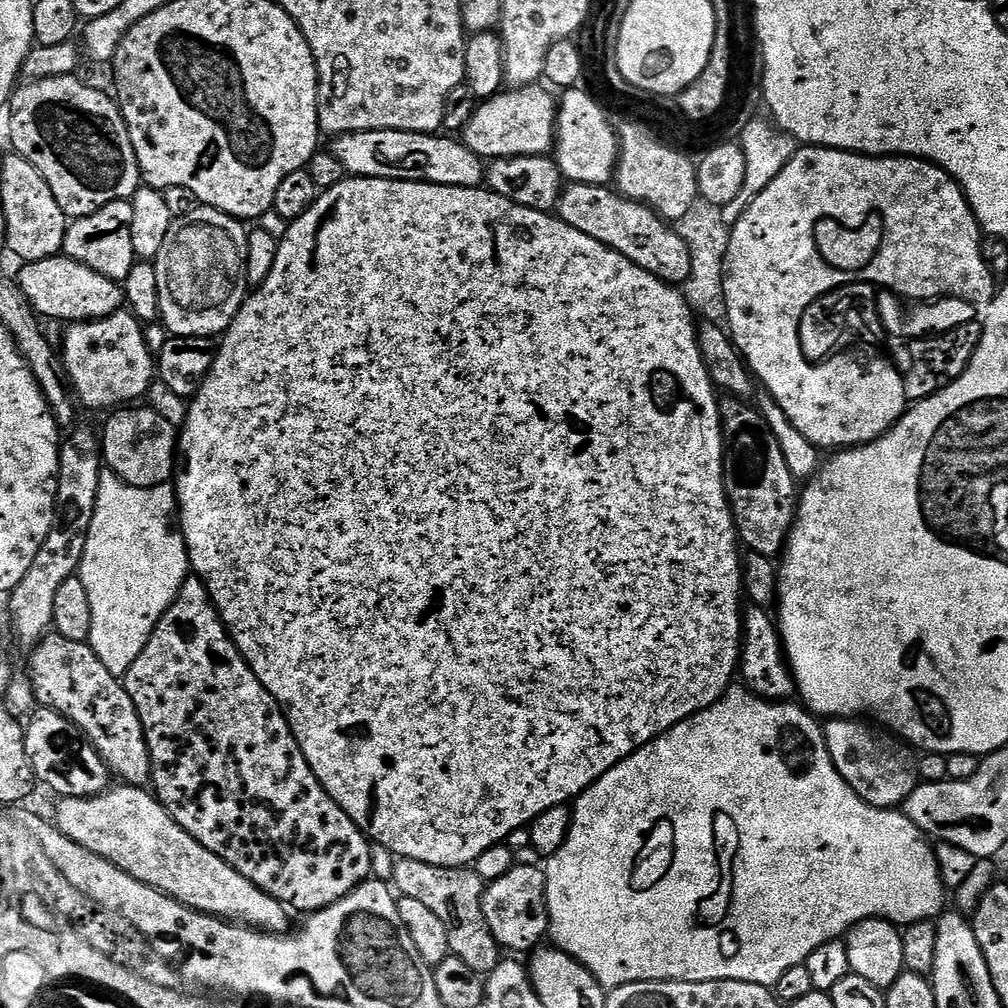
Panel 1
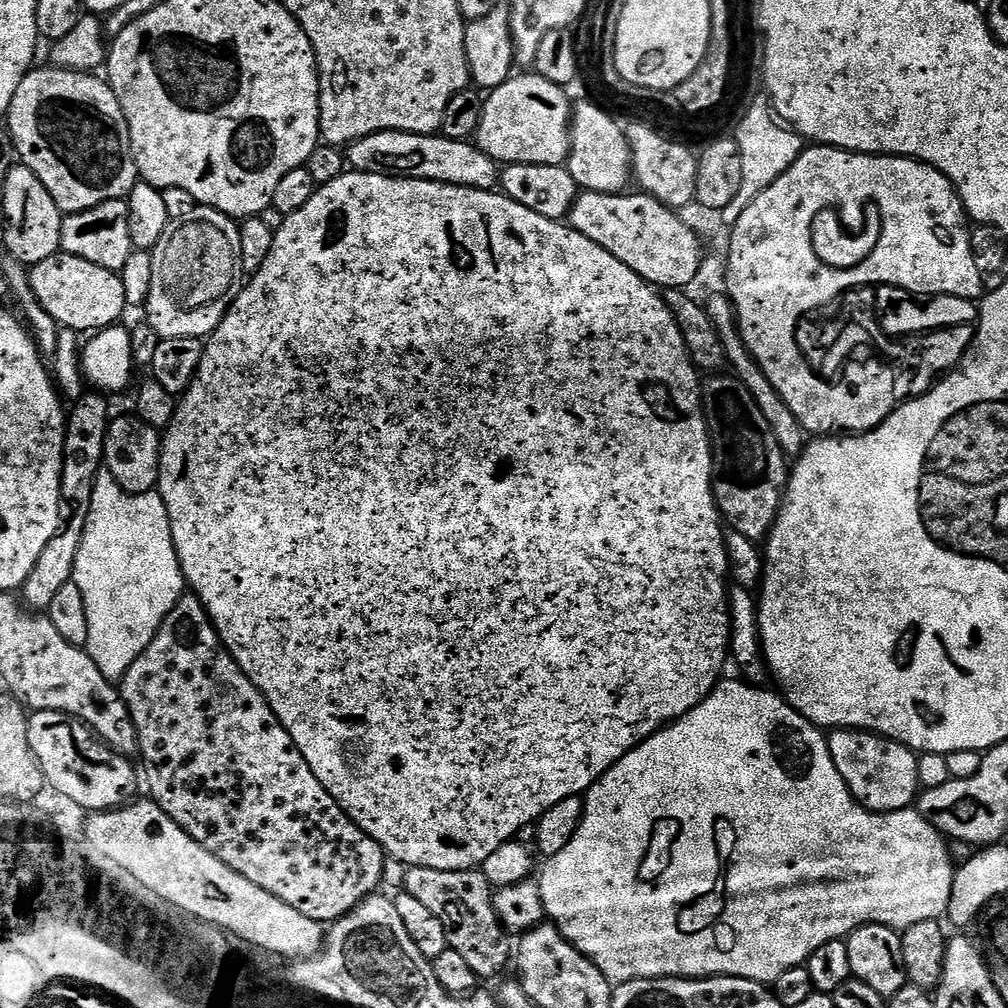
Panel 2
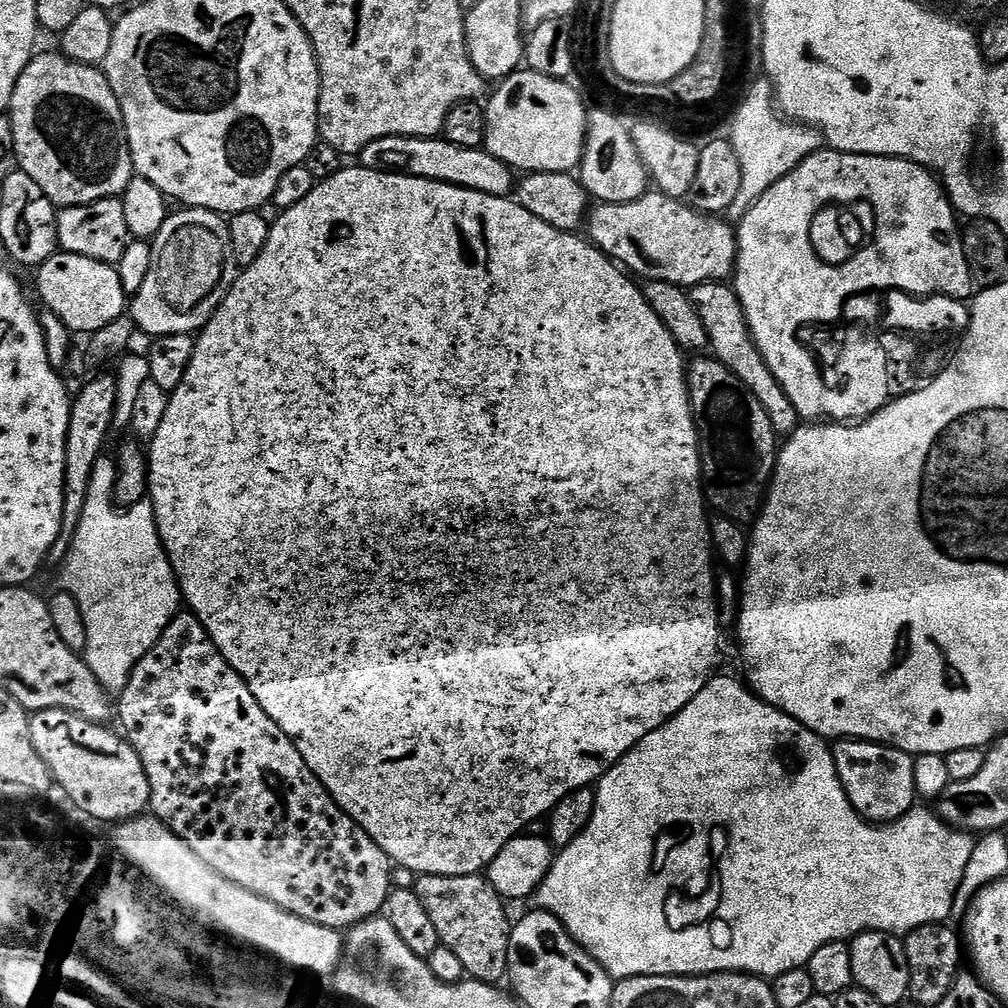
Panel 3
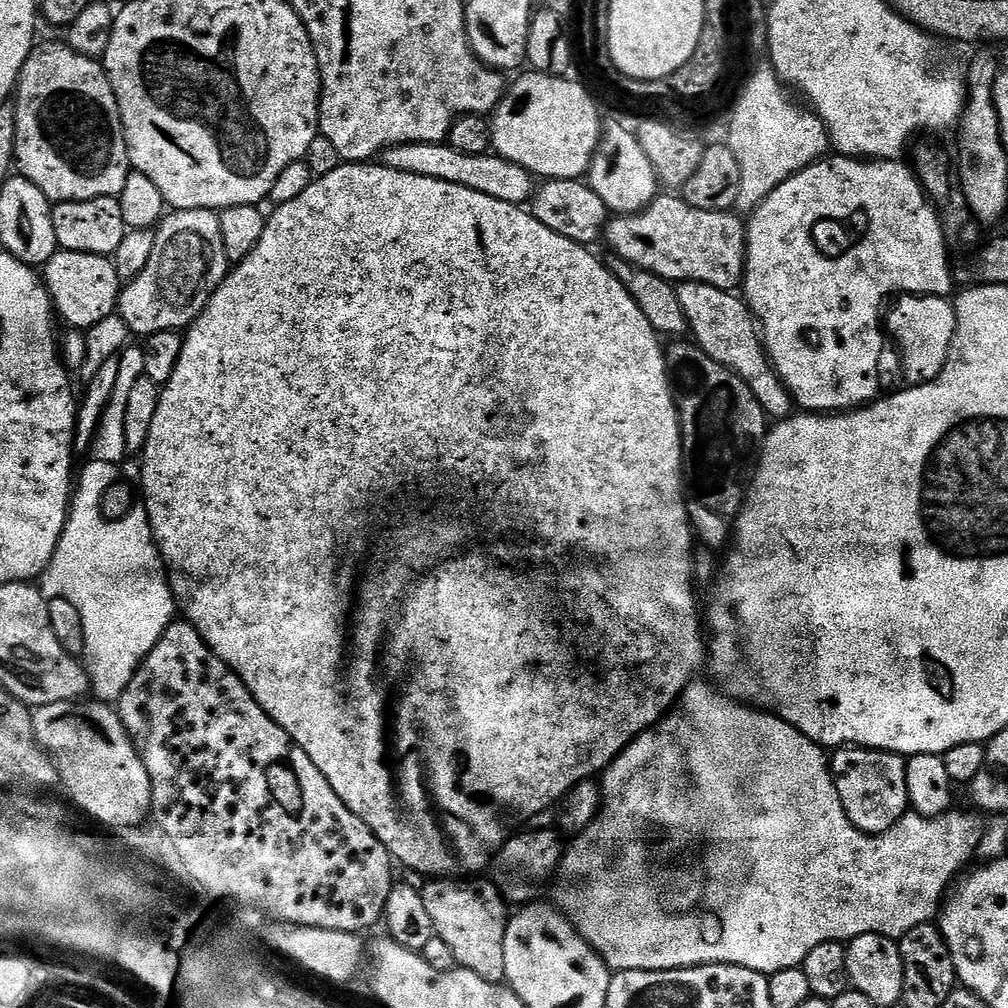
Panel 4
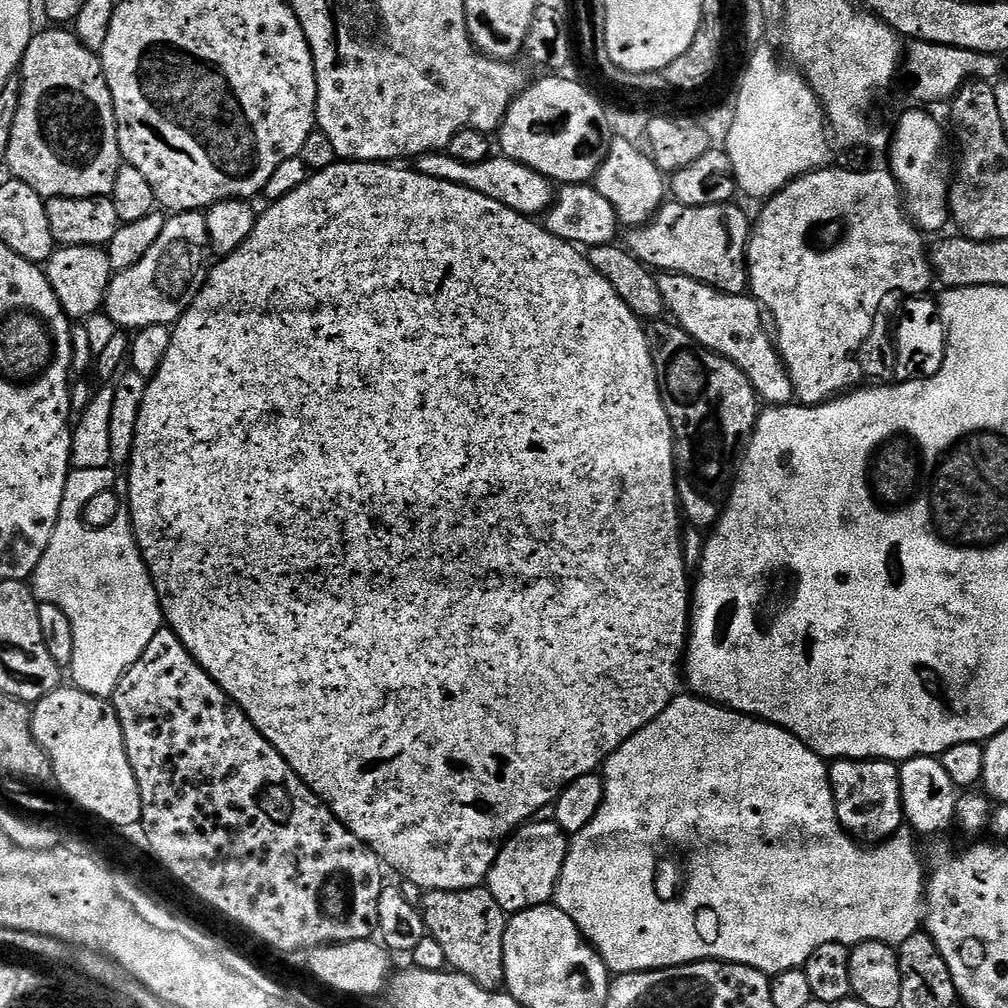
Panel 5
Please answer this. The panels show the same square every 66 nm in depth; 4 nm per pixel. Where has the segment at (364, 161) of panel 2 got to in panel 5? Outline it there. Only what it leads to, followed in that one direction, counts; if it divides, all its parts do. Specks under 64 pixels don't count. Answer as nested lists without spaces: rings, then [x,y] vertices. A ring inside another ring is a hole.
[[[427,152],[424,156],[415,157],[414,168],[424,176],[433,176],[455,184],[465,184],[470,190],[474,190],[478,194],[486,194],[486,198],[494,198],[510,210],[521,212],[526,217],[536,218],[547,213],[548,207],[552,205],[554,199],[553,181],[543,176],[542,173],[534,171],[530,166],[519,164],[516,160],[496,159],[489,158],[477,164],[463,164],[453,160],[447,154]]]

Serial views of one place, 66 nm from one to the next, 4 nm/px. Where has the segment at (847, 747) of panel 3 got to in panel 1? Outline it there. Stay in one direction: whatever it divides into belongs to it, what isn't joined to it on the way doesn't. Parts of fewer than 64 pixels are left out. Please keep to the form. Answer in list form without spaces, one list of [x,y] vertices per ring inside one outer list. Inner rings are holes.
[[[832,718],[823,725],[830,758],[838,774],[846,778],[850,787],[867,804],[873,804],[876,808],[895,809],[903,805],[904,801],[910,798],[917,784],[921,783],[917,757],[909,745],[899,739],[890,738],[887,731],[877,730],[875,727],[867,728],[859,722],[864,723],[856,718],[846,720]]]

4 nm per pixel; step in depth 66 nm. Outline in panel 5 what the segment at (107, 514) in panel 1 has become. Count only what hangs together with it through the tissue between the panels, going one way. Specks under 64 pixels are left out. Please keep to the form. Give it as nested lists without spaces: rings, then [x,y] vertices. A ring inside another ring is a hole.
[[[112,466],[104,469],[72,468],[69,471],[66,490],[62,490],[62,510],[58,514],[54,534],[50,534],[50,546],[46,546],[42,562],[38,562],[30,577],[30,587],[37,601],[40,604],[58,606],[58,610],[62,610],[66,618],[70,618],[70,630],[74,630],[71,683],[86,694],[105,698],[115,697],[116,688],[130,666],[143,658],[146,646],[150,646],[150,638],[154,638],[154,634],[158,634],[165,623],[152,575],[142,558],[140,547],[136,545],[136,534],[131,523],[118,519],[105,528],[89,528],[84,523],[84,511],[90,498],[109,491],[116,480],[116,473],[117,469]]]

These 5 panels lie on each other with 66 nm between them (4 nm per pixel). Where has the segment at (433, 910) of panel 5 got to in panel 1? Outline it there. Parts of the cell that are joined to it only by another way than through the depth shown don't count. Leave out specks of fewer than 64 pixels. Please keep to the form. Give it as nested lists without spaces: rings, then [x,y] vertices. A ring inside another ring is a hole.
[[[403,858],[397,859],[395,863],[392,868],[393,881],[391,880],[395,891],[400,896],[418,898],[418,902],[424,903],[429,910],[434,910],[434,914],[438,914],[442,926],[446,926],[449,953],[462,958],[462,962],[468,963],[481,974],[492,972],[502,959],[502,947],[483,917],[486,881],[476,873],[475,867],[443,868]]]

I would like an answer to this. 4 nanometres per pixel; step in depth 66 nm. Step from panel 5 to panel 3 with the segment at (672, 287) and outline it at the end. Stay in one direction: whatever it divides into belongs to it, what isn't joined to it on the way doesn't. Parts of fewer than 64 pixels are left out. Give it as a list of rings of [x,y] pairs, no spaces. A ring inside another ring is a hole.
[[[709,282],[697,284],[690,292],[692,301],[696,303],[698,314],[706,328],[710,352],[715,359],[724,364],[732,373],[762,402],[762,406],[768,411],[770,422],[778,434],[791,434],[796,431],[802,418],[794,410],[790,398],[778,386],[774,374],[770,374],[770,366],[762,358],[762,354],[756,351],[756,343],[748,333],[748,323],[744,317],[744,311],[735,291],[727,283]]]

